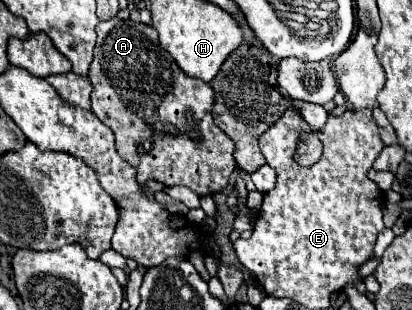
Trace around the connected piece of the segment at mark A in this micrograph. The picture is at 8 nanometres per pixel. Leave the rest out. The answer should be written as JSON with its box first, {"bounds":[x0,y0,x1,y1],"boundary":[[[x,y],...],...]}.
{"bounds":[90,17,236,195],"boundary":[[[118,17],[114,19],[108,19],[104,23],[98,25],[96,29],[98,33],[98,39],[96,39],[96,47],[94,47],[94,61],[92,61],[92,77],[90,77],[90,83],[94,87],[92,91],[92,111],[96,113],[96,117],[108,125],[114,135],[116,135],[116,151],[120,153],[122,159],[126,159],[134,169],[136,169],[136,181],[140,185],[144,185],[148,179],[154,179],[166,187],[174,187],[174,185],[186,185],[190,187],[196,195],[210,195],[212,191],[222,191],[226,185],[228,185],[228,179],[230,179],[230,173],[234,171],[236,167],[236,161],[232,157],[232,151],[234,151],[234,145],[232,141],[228,139],[228,135],[224,131],[218,129],[218,125],[214,125],[214,119],[212,119],[212,105],[214,105],[214,93],[212,93],[212,87],[208,83],[202,83],[200,79],[192,79],[188,77],[178,65],[176,61],[172,59],[172,55],[168,51],[164,51],[158,43],[158,33],[154,31],[154,27],[150,25],[144,25],[140,21],[122,21]]]}

